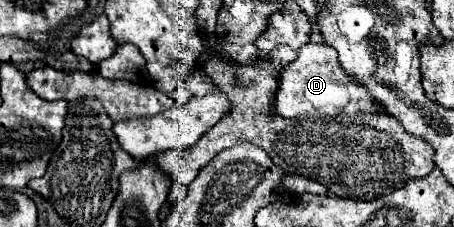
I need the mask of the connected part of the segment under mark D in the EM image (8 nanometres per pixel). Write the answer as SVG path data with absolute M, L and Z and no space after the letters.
M304 44L304 48L300 48L298 58L282 68L280 86L274 94L272 108L278 116L284 118L296 118L296 116L320 118L320 116L336 116L342 112L370 114L382 110L382 106L366 92L364 86L356 84L350 76L346 76L336 58L336 50L326 44L322 46Z

